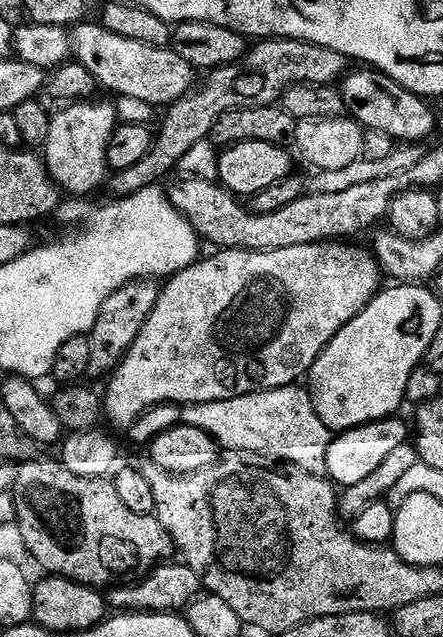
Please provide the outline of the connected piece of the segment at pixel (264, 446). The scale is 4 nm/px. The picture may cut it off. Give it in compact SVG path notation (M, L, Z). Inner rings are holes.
M303 386L256 391L226 401L187 404L181 410L181 422L202 429L223 450L253 452L273 461L294 464L312 476L324 477L328 472L326 449L332 432L318 417L311 395Z

